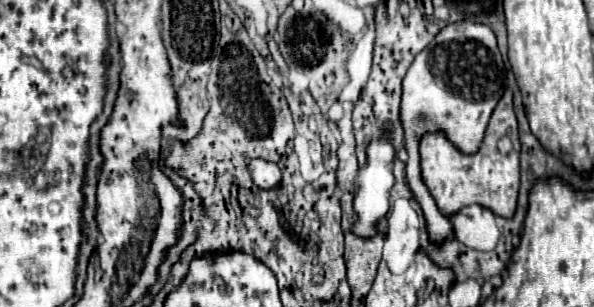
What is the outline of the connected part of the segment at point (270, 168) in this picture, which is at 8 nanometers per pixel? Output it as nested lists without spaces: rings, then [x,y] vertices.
[[[256,158],[256,160],[252,160],[248,164],[248,168],[250,168],[250,174],[252,174],[254,184],[258,188],[262,188],[262,190],[270,190],[270,188],[278,186],[278,182],[282,178],[280,168],[274,162],[268,162],[268,160]]]

